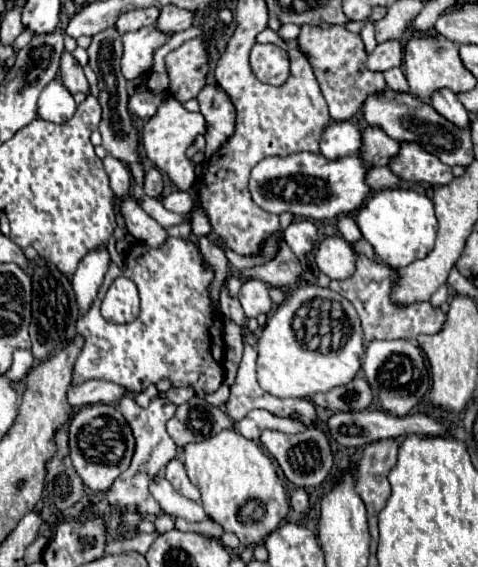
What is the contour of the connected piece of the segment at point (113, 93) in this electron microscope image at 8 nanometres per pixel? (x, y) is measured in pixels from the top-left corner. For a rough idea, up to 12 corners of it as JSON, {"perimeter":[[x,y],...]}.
{"perimeter":[[107,27],[91,37],[89,65],[99,75],[103,119],[109,155],[133,179],[143,199],[137,131],[127,113],[121,75],[121,33]]}

